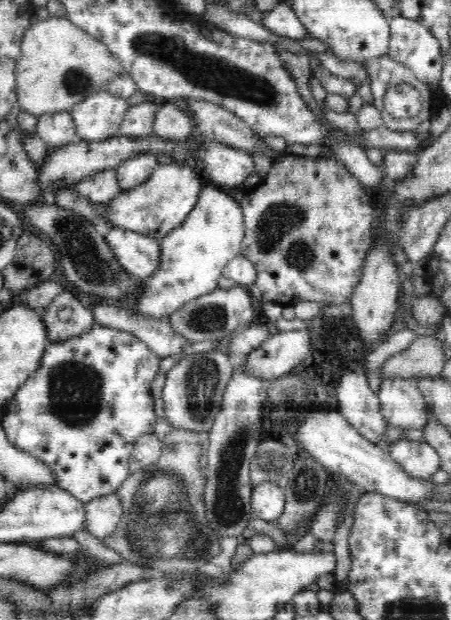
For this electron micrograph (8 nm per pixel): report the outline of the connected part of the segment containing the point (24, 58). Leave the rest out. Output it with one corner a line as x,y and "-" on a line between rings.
50,16
33,22
21,38
21,53
16,65
17,101
19,107
39,117
44,113
71,111
75,104
103,92
105,85
117,75
129,75
124,65
107,49
104,43
91,37
85,30
77,28
65,16

